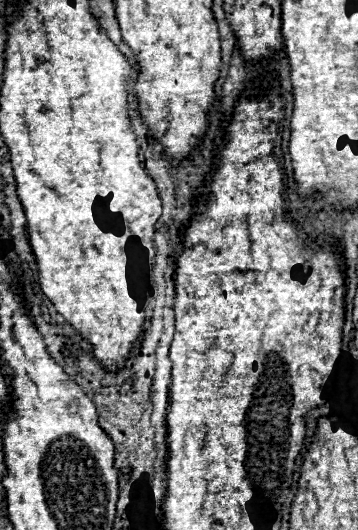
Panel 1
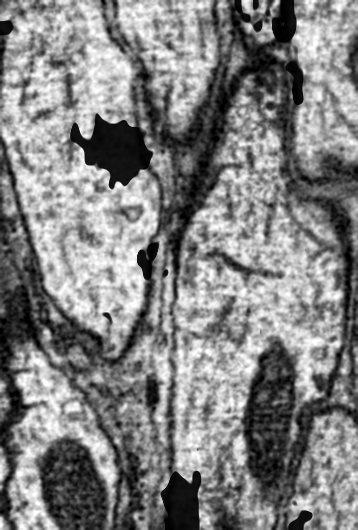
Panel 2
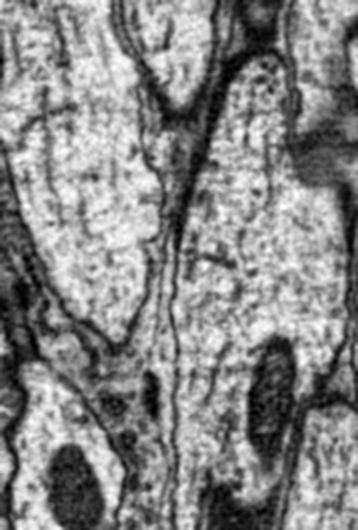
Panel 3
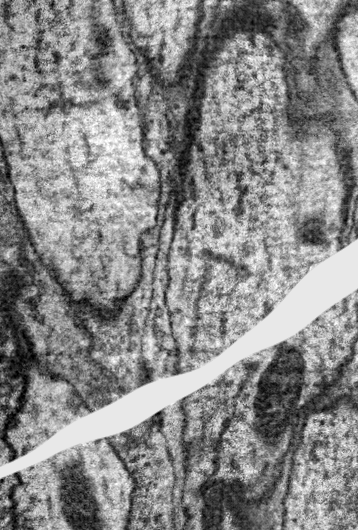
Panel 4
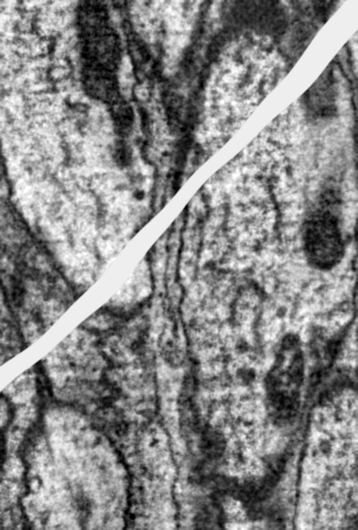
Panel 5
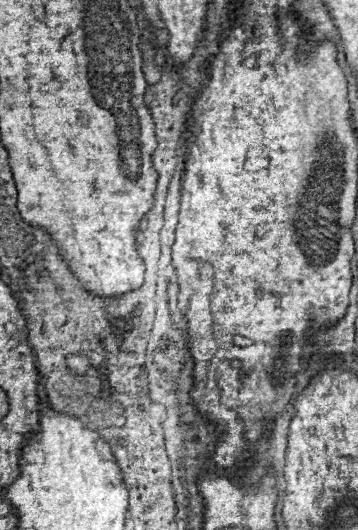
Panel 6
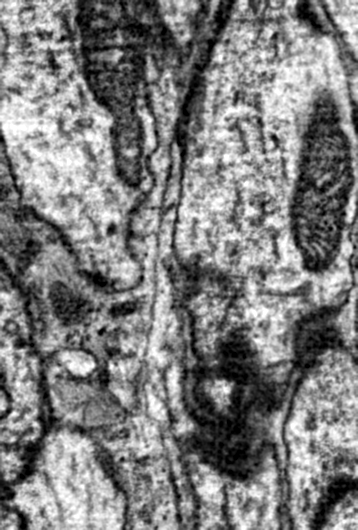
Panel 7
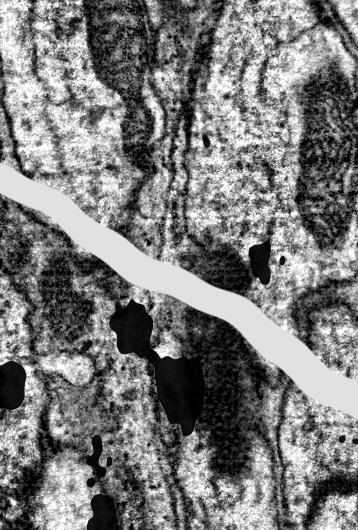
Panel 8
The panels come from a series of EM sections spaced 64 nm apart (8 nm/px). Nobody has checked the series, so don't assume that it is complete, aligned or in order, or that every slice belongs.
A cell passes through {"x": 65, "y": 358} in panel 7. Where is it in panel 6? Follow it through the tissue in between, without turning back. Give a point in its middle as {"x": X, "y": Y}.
{"x": 80, "y": 365}

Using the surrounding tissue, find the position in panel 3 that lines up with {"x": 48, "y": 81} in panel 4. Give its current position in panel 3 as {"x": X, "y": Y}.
{"x": 52, "y": 89}

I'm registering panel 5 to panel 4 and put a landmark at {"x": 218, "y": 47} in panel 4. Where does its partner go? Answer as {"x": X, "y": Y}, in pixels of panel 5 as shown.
{"x": 223, "y": 62}

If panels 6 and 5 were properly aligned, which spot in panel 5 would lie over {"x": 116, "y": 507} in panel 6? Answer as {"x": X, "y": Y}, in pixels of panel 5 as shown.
{"x": 118, "y": 509}

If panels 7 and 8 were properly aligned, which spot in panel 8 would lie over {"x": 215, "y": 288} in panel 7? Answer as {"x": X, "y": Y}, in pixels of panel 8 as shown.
{"x": 222, "y": 276}

